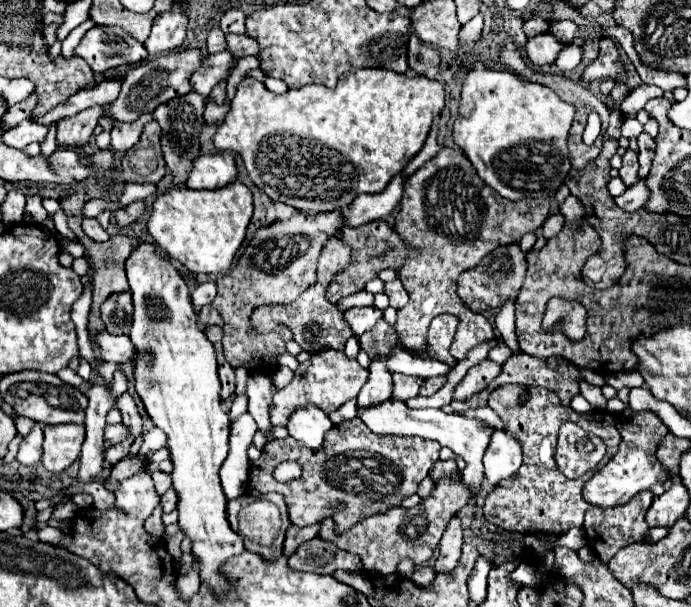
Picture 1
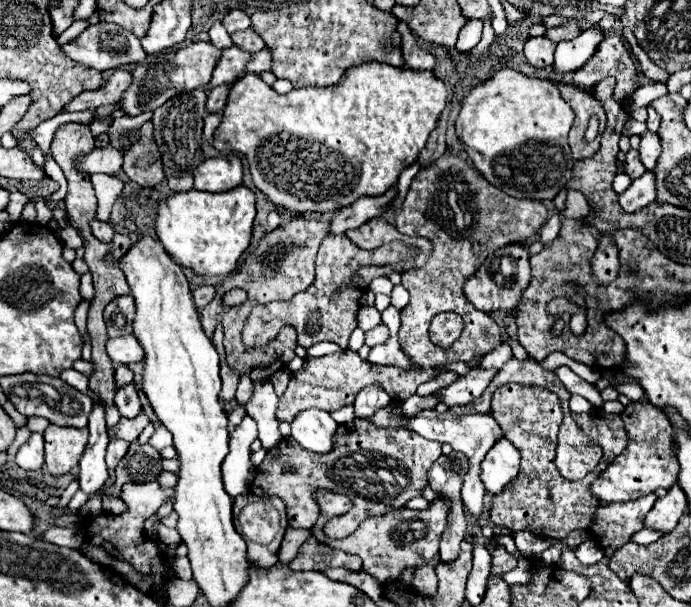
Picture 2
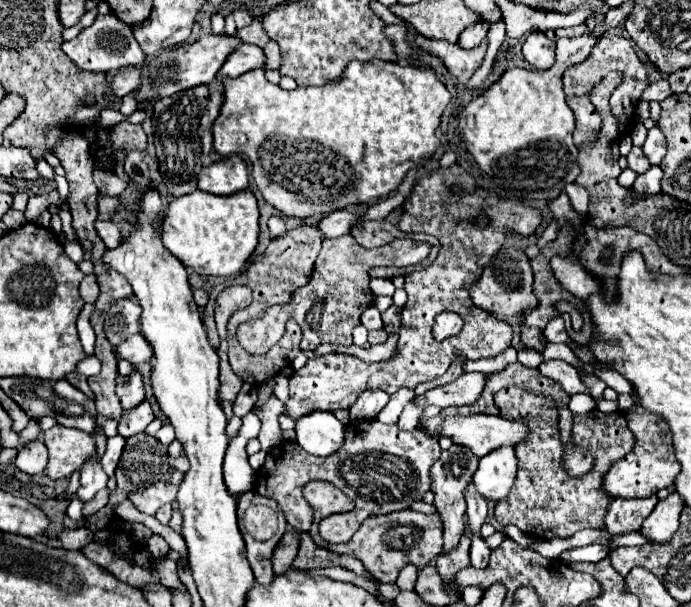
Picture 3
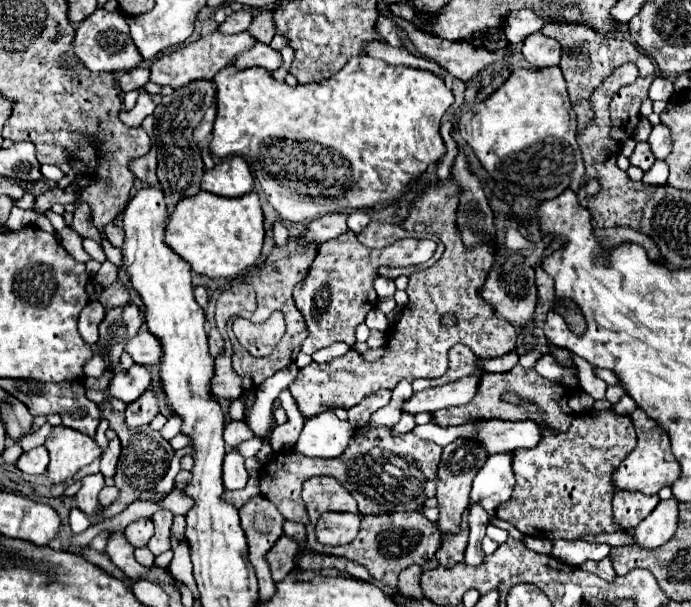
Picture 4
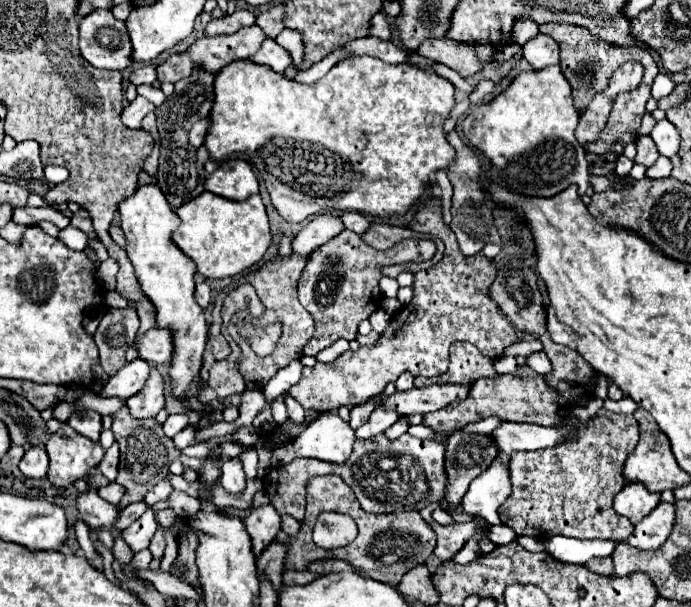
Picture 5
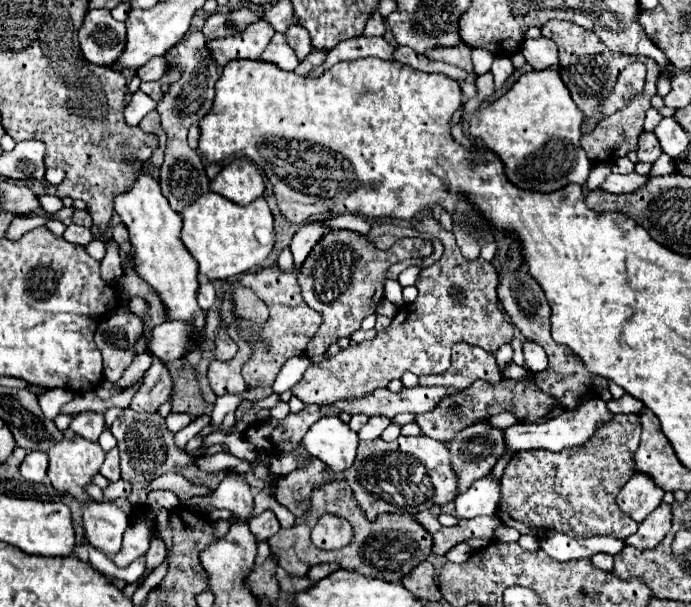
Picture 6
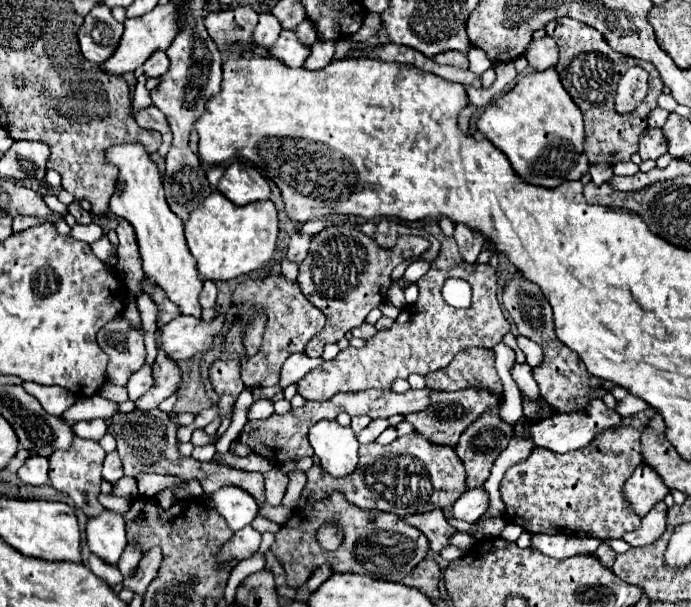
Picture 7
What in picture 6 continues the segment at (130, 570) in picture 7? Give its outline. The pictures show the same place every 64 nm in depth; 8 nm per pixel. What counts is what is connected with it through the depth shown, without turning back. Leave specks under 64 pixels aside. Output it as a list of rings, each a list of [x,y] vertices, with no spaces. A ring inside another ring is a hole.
[[[142,522],[142,524],[130,524],[128,532],[124,534],[122,552],[116,554],[112,560],[116,562],[118,568],[126,568],[136,558],[144,556],[144,552],[148,550],[148,544],[150,544],[150,530],[148,530],[146,522]]]

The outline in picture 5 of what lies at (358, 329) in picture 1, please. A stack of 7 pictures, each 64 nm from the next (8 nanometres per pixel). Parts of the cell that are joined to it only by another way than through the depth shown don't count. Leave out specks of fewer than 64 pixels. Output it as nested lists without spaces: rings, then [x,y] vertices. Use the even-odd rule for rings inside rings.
[[[380,308],[380,310],[376,310],[376,312],[370,316],[370,322],[372,322],[372,328],[374,328],[378,334],[382,334],[384,328],[390,324],[390,316]]]

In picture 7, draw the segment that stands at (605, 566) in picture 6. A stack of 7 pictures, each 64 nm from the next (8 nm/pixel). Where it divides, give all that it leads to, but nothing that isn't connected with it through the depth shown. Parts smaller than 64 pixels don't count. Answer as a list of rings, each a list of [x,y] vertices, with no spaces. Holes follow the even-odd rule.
[[[600,544],[600,548],[596,550],[596,556],[598,556],[598,560],[600,560],[606,568],[610,568],[610,566],[614,564],[614,560],[616,560],[616,552],[614,552],[608,544]]]

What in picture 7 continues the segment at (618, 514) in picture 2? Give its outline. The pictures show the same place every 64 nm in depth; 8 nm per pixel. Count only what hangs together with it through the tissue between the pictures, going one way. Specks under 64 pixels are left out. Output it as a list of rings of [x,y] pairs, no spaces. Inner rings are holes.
[[[640,464],[634,474],[626,482],[626,498],[632,504],[632,508],[644,516],[656,502],[664,500],[666,494],[670,494],[668,486],[660,478],[656,470],[652,470],[648,464]]]

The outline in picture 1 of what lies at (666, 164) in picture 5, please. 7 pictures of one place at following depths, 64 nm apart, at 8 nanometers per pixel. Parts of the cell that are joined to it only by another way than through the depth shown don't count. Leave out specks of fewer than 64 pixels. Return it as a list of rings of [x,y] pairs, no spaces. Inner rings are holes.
[[[646,178],[638,180],[636,184],[632,184],[622,196],[616,198],[616,204],[624,210],[624,212],[636,212],[640,208],[644,208],[644,204],[650,200],[650,188],[646,186]]]

